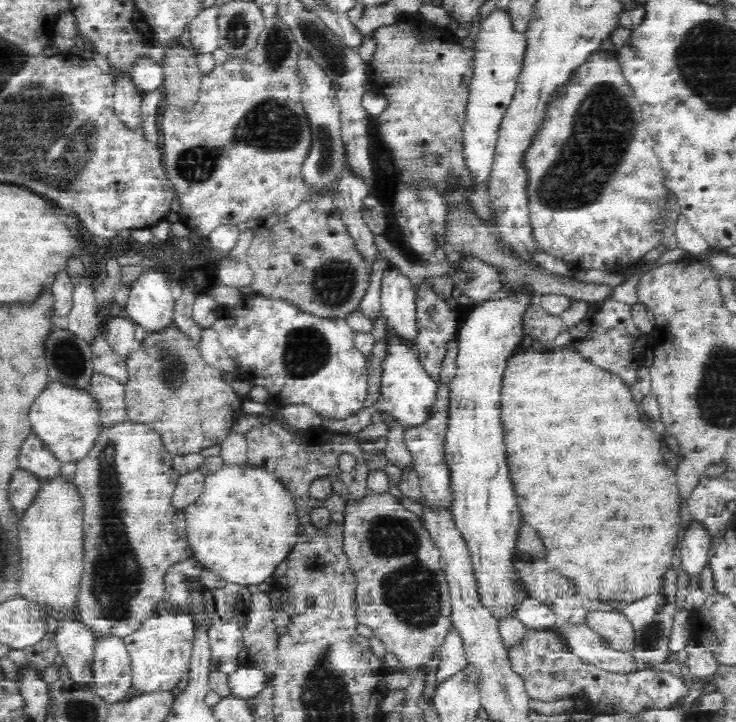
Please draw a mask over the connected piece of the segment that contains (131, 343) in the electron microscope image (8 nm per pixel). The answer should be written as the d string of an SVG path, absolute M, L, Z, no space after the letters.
M115 317L106 327L105 335L114 354L120 356L120 359L127 361L129 356L139 345L134 333L135 323L125 317Z

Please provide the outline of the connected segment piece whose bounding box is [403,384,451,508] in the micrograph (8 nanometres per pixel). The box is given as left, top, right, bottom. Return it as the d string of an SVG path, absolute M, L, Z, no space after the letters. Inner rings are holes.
M442 384L442 386L438 386L437 388L436 400L428 424L424 424L423 427L418 428L406 428L403 441L411 456L411 464L414 469L418 471L418 477L420 477L420 483L422 483L423 494L428 497L428 501L434 501L434 503L440 501L440 503L450 508L449 472L447 464L445 463L445 452L443 447L448 416L449 386L447 384Z

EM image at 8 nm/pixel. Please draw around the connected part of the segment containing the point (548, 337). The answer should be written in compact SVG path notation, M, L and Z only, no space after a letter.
M538 302L524 314L523 325L525 336L534 342L540 342L547 346L562 334L565 326L559 316L550 316L544 312Z

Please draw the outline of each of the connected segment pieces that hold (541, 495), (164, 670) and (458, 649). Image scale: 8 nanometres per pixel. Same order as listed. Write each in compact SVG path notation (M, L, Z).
M567 345L556 347L548 353L537 353L532 347L527 348L510 359L508 367L504 371L501 390L501 419L504 440L506 440L506 448L508 448L507 461L510 464L511 481L514 482L516 505L520 508L520 520L530 524L540 534L543 559L568 582L571 582L573 590L578 596L589 600L593 605L599 602L610 604L610 602L617 601L627 605L636 600L648 598L656 592L662 592L666 574L668 574L668 570L671 570L674 550L678 548L678 542L683 533L682 521L680 521L682 497L679 493L678 482L676 482L677 478L673 471L670 472L666 468L666 464L662 462L662 456L658 452L661 436L656 438L654 432L642 424L644 417L642 411L638 412L638 410L640 410L639 404L634 400L631 387L624 384L621 378L592 366L577 353L568 350Z
M164 598L157 604L151 617L142 621L142 624L132 634L123 637L124 644L129 652L131 668L132 690L136 692L152 692L157 690L177 690L189 675L191 640L194 634L194 622L192 618L181 610L176 610L172 603Z
M455 629L448 634L444 646L440 648L441 662L438 669L434 670L436 678L434 678L434 688L440 686L446 680L450 680L452 676L456 676L458 672L462 672L469 663L466 660L465 652L463 651L463 642L460 636L457 635Z

